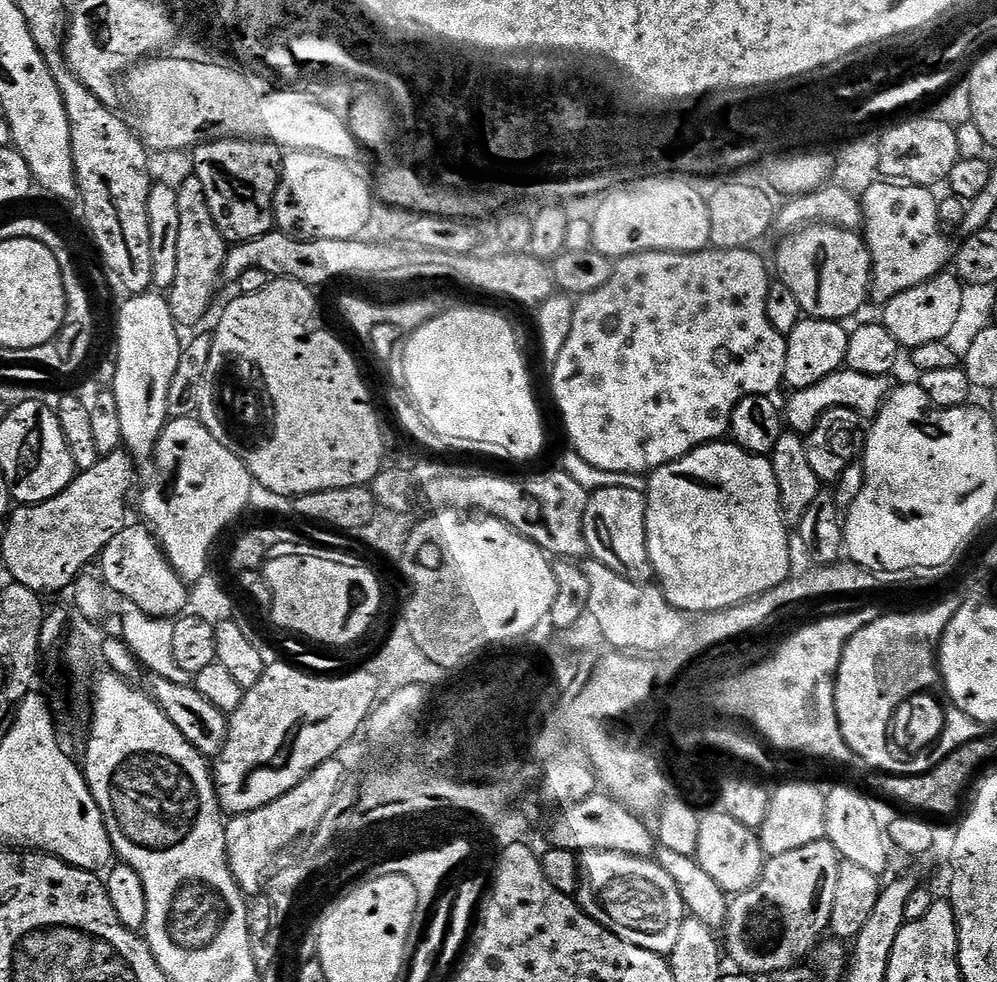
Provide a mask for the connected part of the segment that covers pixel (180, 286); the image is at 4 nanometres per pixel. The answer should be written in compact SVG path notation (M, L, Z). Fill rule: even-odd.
M193 174L186 178L178 194L178 271L174 274L172 287L167 289L170 314L174 314L177 325L196 324L208 316L212 308L212 299L222 285L222 273L228 257L229 241L225 240L222 230L214 222L214 214L210 214L210 206L206 202L206 190L202 181Z

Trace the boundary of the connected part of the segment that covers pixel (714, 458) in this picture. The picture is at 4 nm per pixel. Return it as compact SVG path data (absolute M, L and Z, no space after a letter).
M713 442L703 444L701 448L695 448L687 452L682 458L670 462L666 466L657 468L647 477L648 491L646 493L646 542L650 550L650 562L658 586L664 592L664 596L678 611L691 614L707 614L721 612L724 608L733 608L735 604L742 604L746 600L752 600L756 596L764 595L766 590L778 586L789 577L790 568L790 533L789 525L784 523L784 514L780 511L780 491L778 490L778 478L774 478L774 466L768 456L756 456L753 452L747 452L735 442Z

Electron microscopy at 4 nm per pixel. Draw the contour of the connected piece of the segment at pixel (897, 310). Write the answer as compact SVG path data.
M941 274L898 294L883 305L882 323L885 330L898 341L901 349L904 350L926 346L926 342L947 341L956 330L958 312L962 309L964 287L965 285L960 283L959 276Z

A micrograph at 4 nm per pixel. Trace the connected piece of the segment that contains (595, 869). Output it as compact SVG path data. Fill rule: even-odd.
M610 850L581 852L578 859L580 888L575 899L583 912L606 930L618 934L618 938L642 946L642 950L671 957L678 933L682 931L686 909L678 886L674 886L674 878L662 870L660 863L652 858Z

